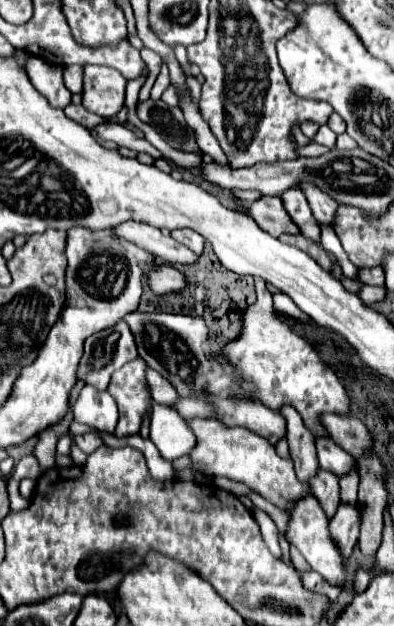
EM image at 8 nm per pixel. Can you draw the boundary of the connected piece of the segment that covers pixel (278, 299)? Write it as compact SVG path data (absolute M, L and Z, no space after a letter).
M277 292L272 295L272 298L273 298L273 305L276 310L284 312L287 315L295 319L301 320L303 322L314 324L314 321L304 312L302 312L292 301L292 299L286 294Z

